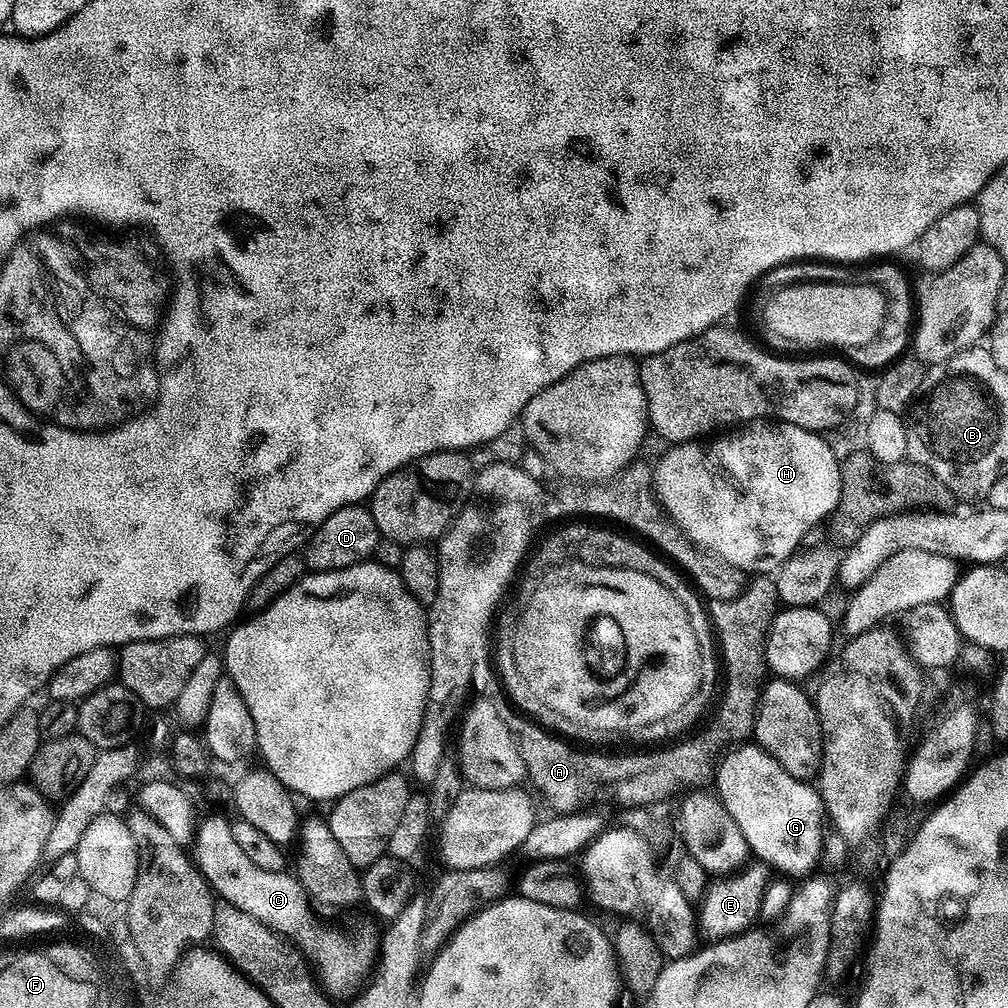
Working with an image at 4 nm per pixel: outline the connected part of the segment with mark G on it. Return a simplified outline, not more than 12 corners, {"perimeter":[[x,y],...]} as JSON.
{"perimeter":[[759,744],[725,751],[715,795],[748,851],[800,878],[821,863],[811,783]]}

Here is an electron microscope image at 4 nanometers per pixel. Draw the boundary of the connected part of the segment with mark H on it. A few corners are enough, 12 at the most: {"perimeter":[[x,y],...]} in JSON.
{"perimeter":[[821,433],[669,447],[656,495],[705,552],[775,573],[838,506]]}

